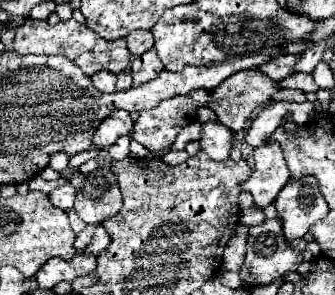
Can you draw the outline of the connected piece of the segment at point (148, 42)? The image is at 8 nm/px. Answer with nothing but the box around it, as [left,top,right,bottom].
[126,30,154,56]

